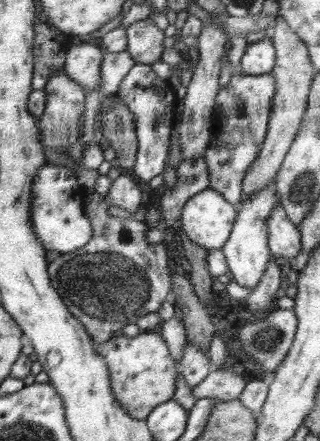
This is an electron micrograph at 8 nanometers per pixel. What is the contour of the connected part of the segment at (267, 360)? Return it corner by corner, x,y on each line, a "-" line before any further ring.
276,308
272,312
252,320
252,322
246,322
243,327
239,327
238,330
238,340
240,341
240,346
244,349
245,354
250,355
254,361
259,362
263,369
268,372
276,371
278,365
282,364
285,360
286,354
290,351
292,347
295,334
297,329
297,317
294,310
281,310

